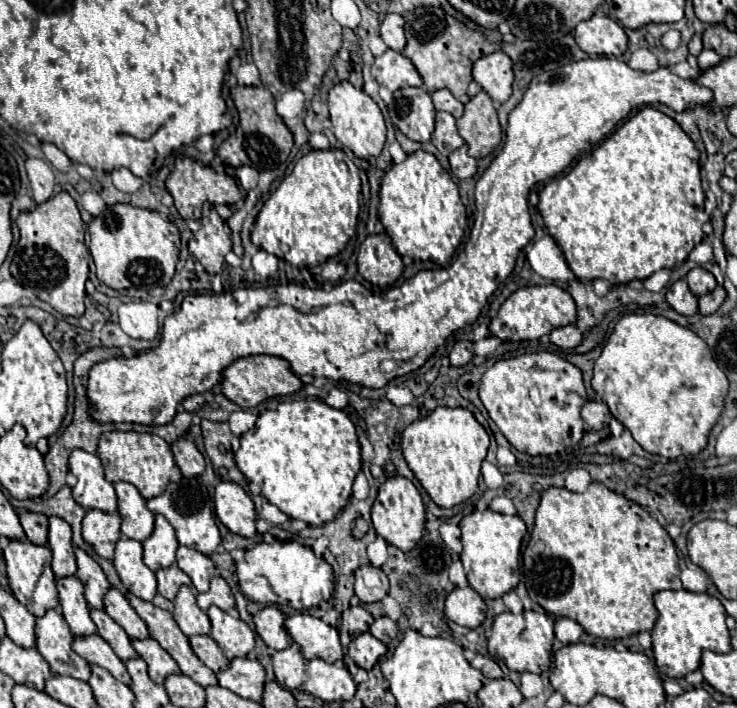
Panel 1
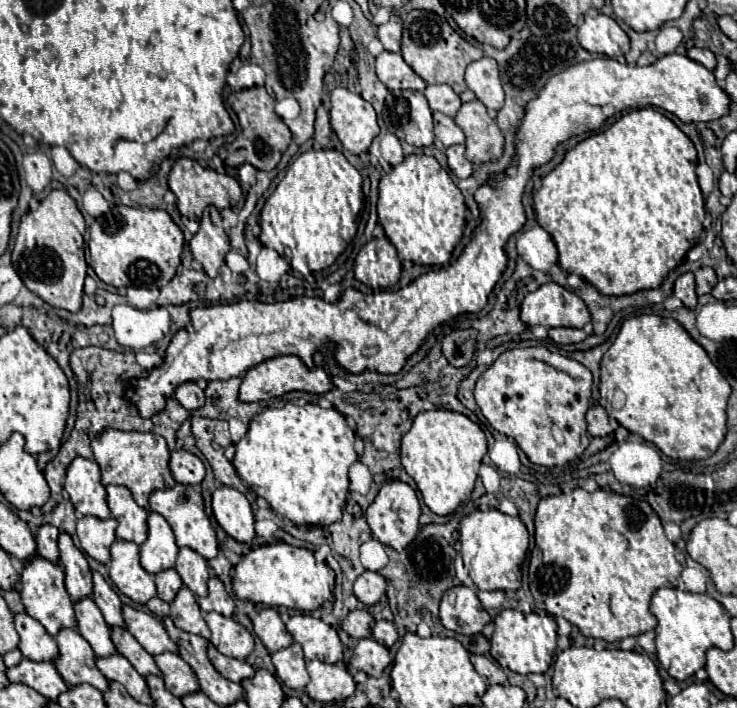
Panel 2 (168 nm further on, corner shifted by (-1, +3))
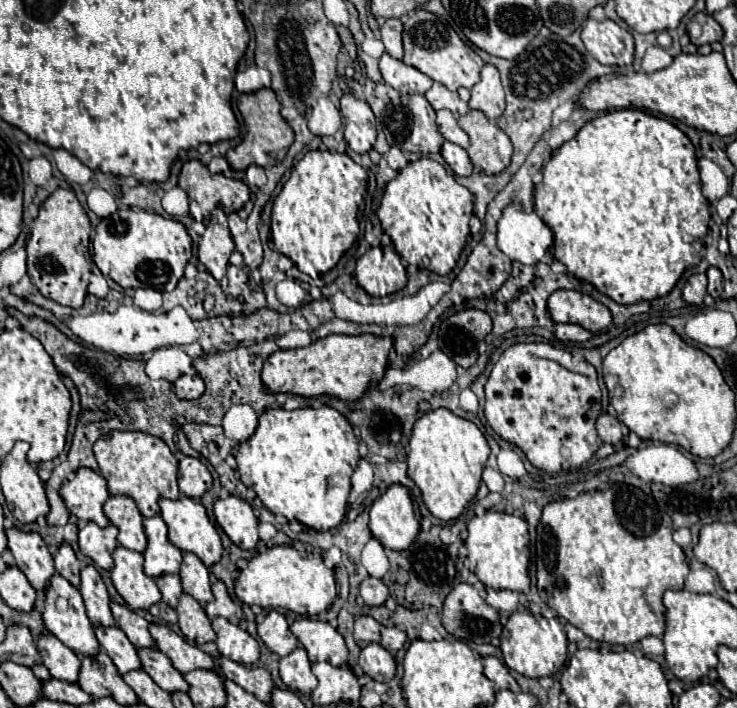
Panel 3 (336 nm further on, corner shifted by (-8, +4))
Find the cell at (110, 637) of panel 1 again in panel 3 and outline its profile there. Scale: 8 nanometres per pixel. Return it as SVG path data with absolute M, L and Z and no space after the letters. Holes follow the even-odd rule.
M137 648L139 660L143 670L155 680L155 684L159 684L163 690L173 692L173 690L181 690L187 692L187 682L183 680L181 672L177 672L171 664L171 660L167 660L167 656L163 656L163 652L159 652L157 648Z

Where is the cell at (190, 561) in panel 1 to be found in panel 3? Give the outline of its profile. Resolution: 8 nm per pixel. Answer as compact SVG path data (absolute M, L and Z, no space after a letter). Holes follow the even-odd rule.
M185 552L179 576L183 582L183 590L187 594L191 594L195 600L199 600L201 606L205 606L205 602L213 600L209 568L199 560L199 556L195 556L193 552Z

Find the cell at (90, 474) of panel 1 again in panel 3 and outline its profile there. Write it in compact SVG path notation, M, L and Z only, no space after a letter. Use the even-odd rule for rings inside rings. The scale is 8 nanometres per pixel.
M79 468L75 478L61 486L61 496L69 512L73 512L79 520L91 520L101 528L109 526L109 520L103 514L103 504L109 498L109 490L99 472L91 468Z

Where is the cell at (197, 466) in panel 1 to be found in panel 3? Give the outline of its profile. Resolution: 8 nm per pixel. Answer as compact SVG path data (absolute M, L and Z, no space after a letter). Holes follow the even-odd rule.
M179 456L177 480L179 480L181 494L189 498L201 498L213 482L207 466L201 460L191 456Z

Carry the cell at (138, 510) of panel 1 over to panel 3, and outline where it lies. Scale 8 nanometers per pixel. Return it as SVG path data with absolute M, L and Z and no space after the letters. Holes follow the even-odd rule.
M123 494L109 496L109 500L103 504L103 512L111 520L111 524L119 528L117 542L121 546L129 550L145 552L147 536L143 528L143 516L135 500L131 500L131 496L123 496Z

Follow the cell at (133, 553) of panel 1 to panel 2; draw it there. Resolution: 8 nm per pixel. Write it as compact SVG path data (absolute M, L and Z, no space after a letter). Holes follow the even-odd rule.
M116 539L110 547L110 579L134 603L148 603L156 595L154 577L138 561L138 545Z

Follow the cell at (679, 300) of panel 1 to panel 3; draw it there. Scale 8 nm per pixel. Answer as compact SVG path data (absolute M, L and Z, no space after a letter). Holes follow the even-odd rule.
M693 274L683 288L683 300L687 304L701 304L705 290L707 290L707 276L705 274Z

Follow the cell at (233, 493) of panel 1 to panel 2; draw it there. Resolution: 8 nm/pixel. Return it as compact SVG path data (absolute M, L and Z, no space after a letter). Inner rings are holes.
M218 487L212 493L212 513L218 525L236 541L250 543L254 533L254 513L250 501L232 487Z

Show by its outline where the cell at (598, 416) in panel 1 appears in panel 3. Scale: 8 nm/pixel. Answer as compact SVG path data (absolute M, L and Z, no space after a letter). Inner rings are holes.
M603 412L597 422L595 422L595 428L597 428L597 434L603 442L607 444L617 444L621 438L623 438L623 432L621 432L621 422L611 416L609 412Z

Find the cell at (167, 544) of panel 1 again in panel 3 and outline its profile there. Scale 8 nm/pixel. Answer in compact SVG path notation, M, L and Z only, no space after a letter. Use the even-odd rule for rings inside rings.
M161 516L145 518L145 534L149 540L149 546L145 550L145 574L151 578L157 578L161 574L175 574L179 572L183 552L175 548L169 542L167 536L167 524Z

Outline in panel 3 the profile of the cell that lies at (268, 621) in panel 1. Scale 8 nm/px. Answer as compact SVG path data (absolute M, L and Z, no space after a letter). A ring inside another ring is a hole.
M271 610L259 624L259 638L265 642L265 646L271 652L279 656L287 656L299 644L297 638L291 634L285 616L279 614L277 610Z

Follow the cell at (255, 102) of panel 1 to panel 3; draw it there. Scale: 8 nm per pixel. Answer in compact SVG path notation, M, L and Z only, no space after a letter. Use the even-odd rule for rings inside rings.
M261 88L257 92L251 94L241 94L237 98L237 108L243 116L243 122L247 124L247 132L253 136L253 158L257 166L275 166L281 164L287 156L289 146L295 140L295 132L291 130L291 126L283 120L283 116L279 114L281 104L275 98L275 92L271 88Z

